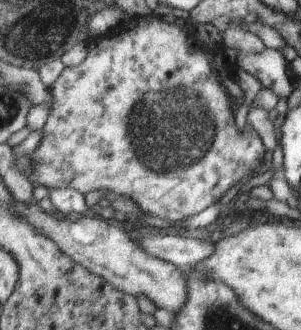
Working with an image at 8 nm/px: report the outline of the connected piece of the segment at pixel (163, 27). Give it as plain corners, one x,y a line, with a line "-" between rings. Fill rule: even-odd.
147,16
142,18
130,18
130,24
128,26
124,26
124,30
122,26
119,28
112,29
108,33
104,33
102,36
98,38
98,40
94,41
89,45
89,55
86,57
86,60
77,67
65,67
52,85
53,95
55,96
55,105
52,110
50,110
50,116
47,122
47,125
43,128
43,137
40,146
34,151
34,154
31,156
32,163
35,163
35,167
32,167
31,170
33,173
29,178
32,182
34,182
35,186
42,185
49,192
53,190
63,189
63,188
75,188
80,192
92,192
92,190
107,190
109,192
114,192
116,195
128,195
131,196
140,206
141,209
151,216
158,216
160,218
166,219
167,221
171,221
174,224
179,223
181,220
188,220
190,216
193,214
198,214
204,208
208,208
212,202
216,202
228,188
232,186
232,184
236,184
240,178
244,178
246,174
253,173
250,172
254,170
256,166
258,166
260,159
265,153
265,148
261,143
260,137
255,132
250,132
250,130
242,130
242,132
238,132
236,128
234,128
234,122
232,122
232,110
228,110
228,98
226,98
226,89
222,88
222,84
218,82
218,74
212,74
212,66
206,62
206,58
202,56
202,52
200,50
192,50
192,45
204,45
206,49
206,44
202,44
195,39
194,30
192,29
192,25
184,24
180,28
178,26
174,26
174,24
168,24
166,21
162,21
158,17

